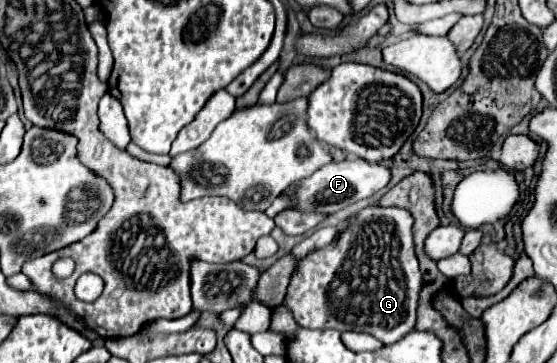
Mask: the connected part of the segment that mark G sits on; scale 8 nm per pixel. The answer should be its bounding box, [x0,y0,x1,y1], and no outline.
[284,207,422,345]

